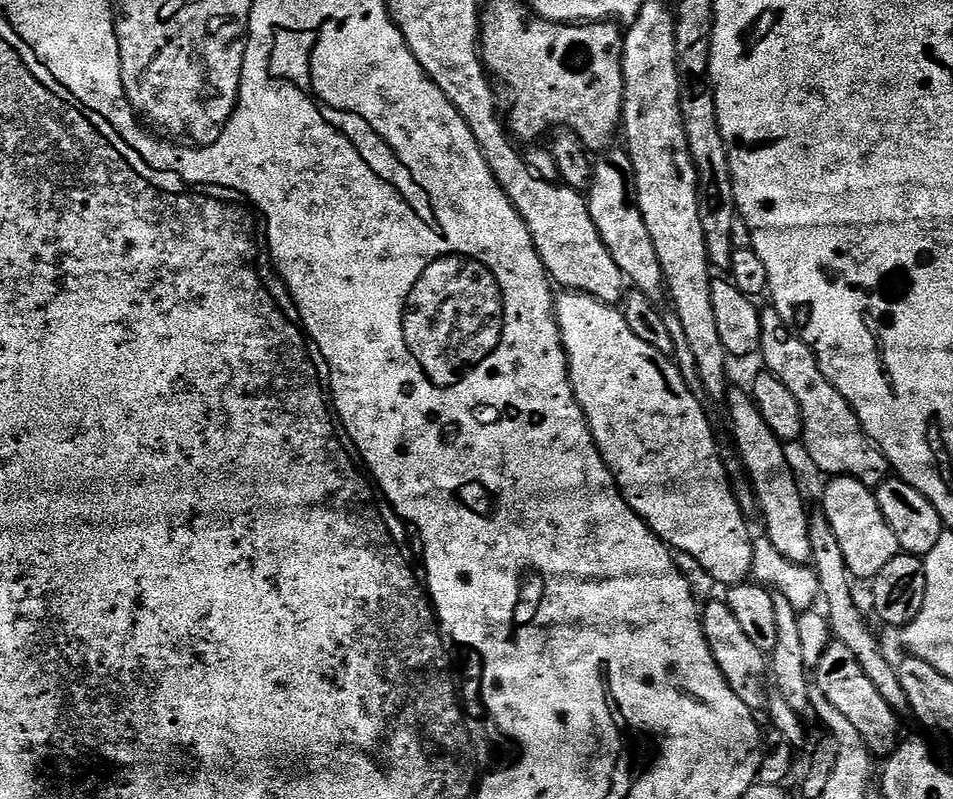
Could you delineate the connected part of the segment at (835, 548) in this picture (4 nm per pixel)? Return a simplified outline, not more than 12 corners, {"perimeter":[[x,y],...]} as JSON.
{"perimeter":[[810,518],[812,567],[833,639],[853,652],[895,715],[911,708],[854,600],[842,548]]}

